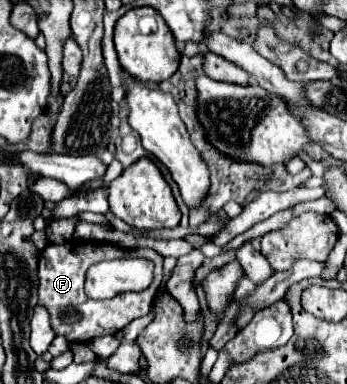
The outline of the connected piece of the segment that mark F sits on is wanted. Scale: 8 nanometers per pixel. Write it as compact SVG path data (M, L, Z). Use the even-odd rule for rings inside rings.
M67 241L63 245L49 243L41 251L39 257L39 305L45 305L51 313L51 327L57 335L67 337L69 343L87 343L95 337L103 335L115 335L125 325L129 325L133 319L143 317L151 311L155 295L159 285L163 283L163 257L153 249L131 249L129 257L145 257L155 263L155 279L153 285L143 293L121 293L107 301L95 301L85 295L83 283L85 273L93 263L105 261L105 259L117 259L127 257L127 251L109 245L109 243L81 243L81 241Z

